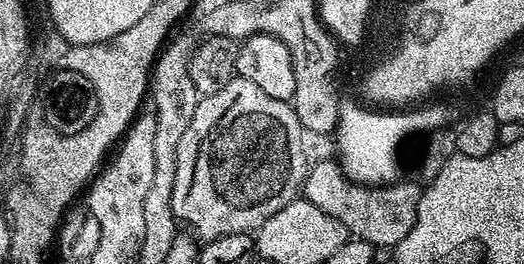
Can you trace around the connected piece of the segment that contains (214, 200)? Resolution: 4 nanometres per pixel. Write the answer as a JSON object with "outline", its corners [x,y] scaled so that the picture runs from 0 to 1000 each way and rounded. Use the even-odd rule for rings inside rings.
{"outline":[[[450,284],[422,345],[393,356],[338,553],[338,667],[330,674],[336,841],[351,837],[389,917],[494,871],[506,830],[573,742],[590,636],[578,519],[582,492],[561,409],[506,360],[475,299]]]}

